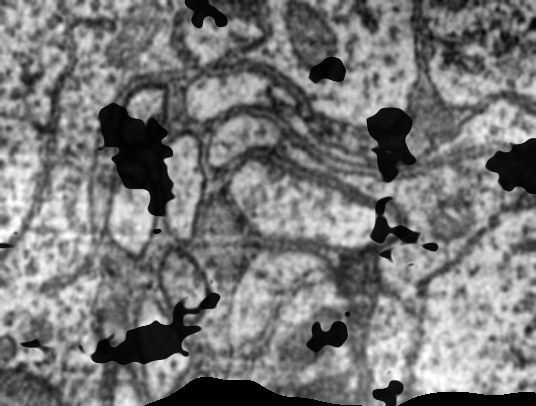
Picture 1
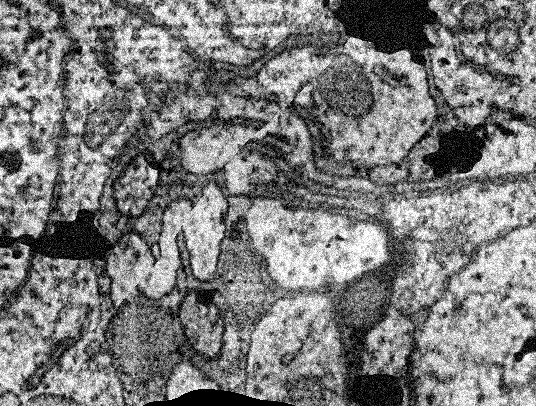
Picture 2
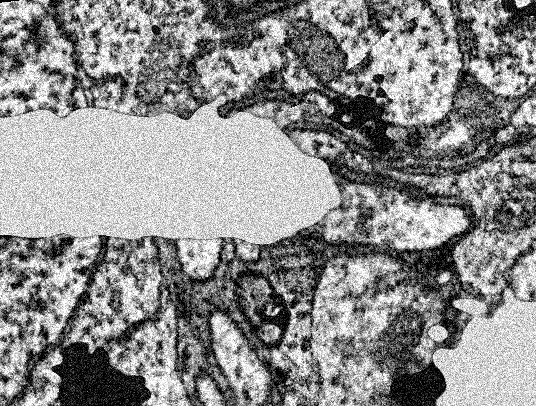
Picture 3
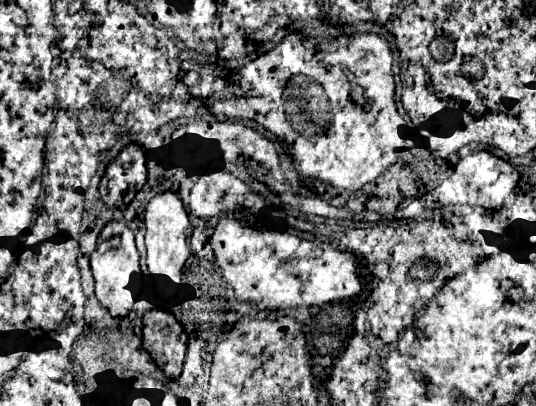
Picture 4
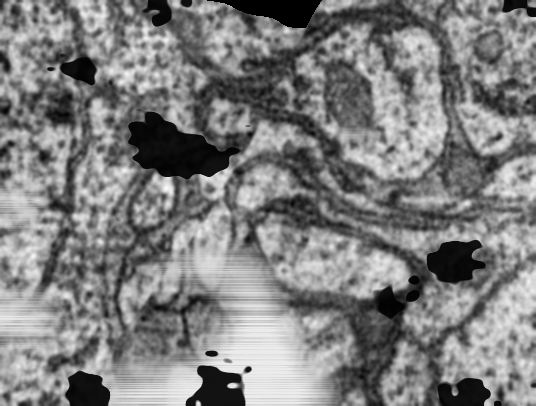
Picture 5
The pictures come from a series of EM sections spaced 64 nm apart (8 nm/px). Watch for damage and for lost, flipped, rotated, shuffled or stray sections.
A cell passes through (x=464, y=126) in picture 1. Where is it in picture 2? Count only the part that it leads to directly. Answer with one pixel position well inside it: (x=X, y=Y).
(x=516, y=149)

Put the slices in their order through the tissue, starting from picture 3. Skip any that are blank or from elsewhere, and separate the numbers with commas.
3, 1, 5, 4, 2

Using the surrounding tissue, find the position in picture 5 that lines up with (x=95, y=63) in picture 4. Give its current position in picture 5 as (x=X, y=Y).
(x=124, y=94)

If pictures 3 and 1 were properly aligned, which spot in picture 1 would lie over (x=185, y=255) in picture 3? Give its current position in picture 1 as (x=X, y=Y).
(x=118, y=217)

